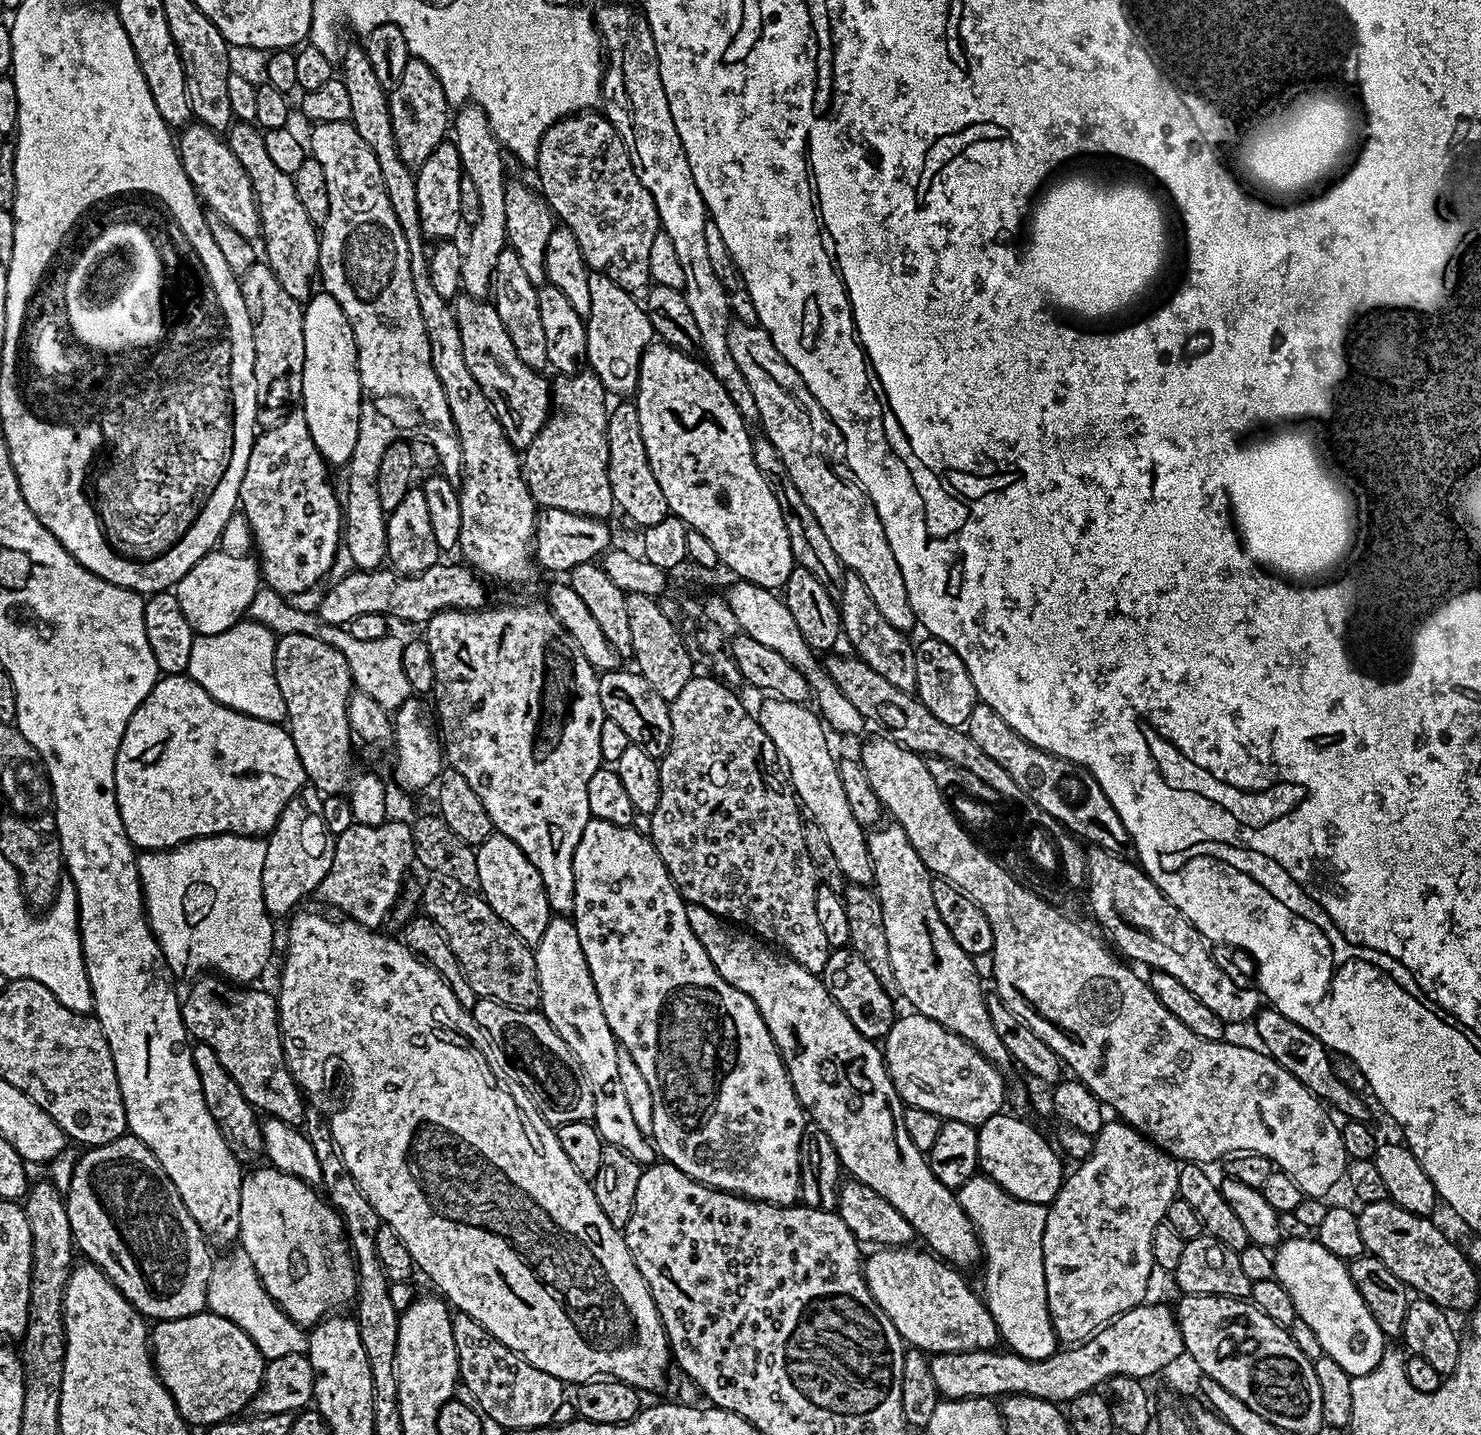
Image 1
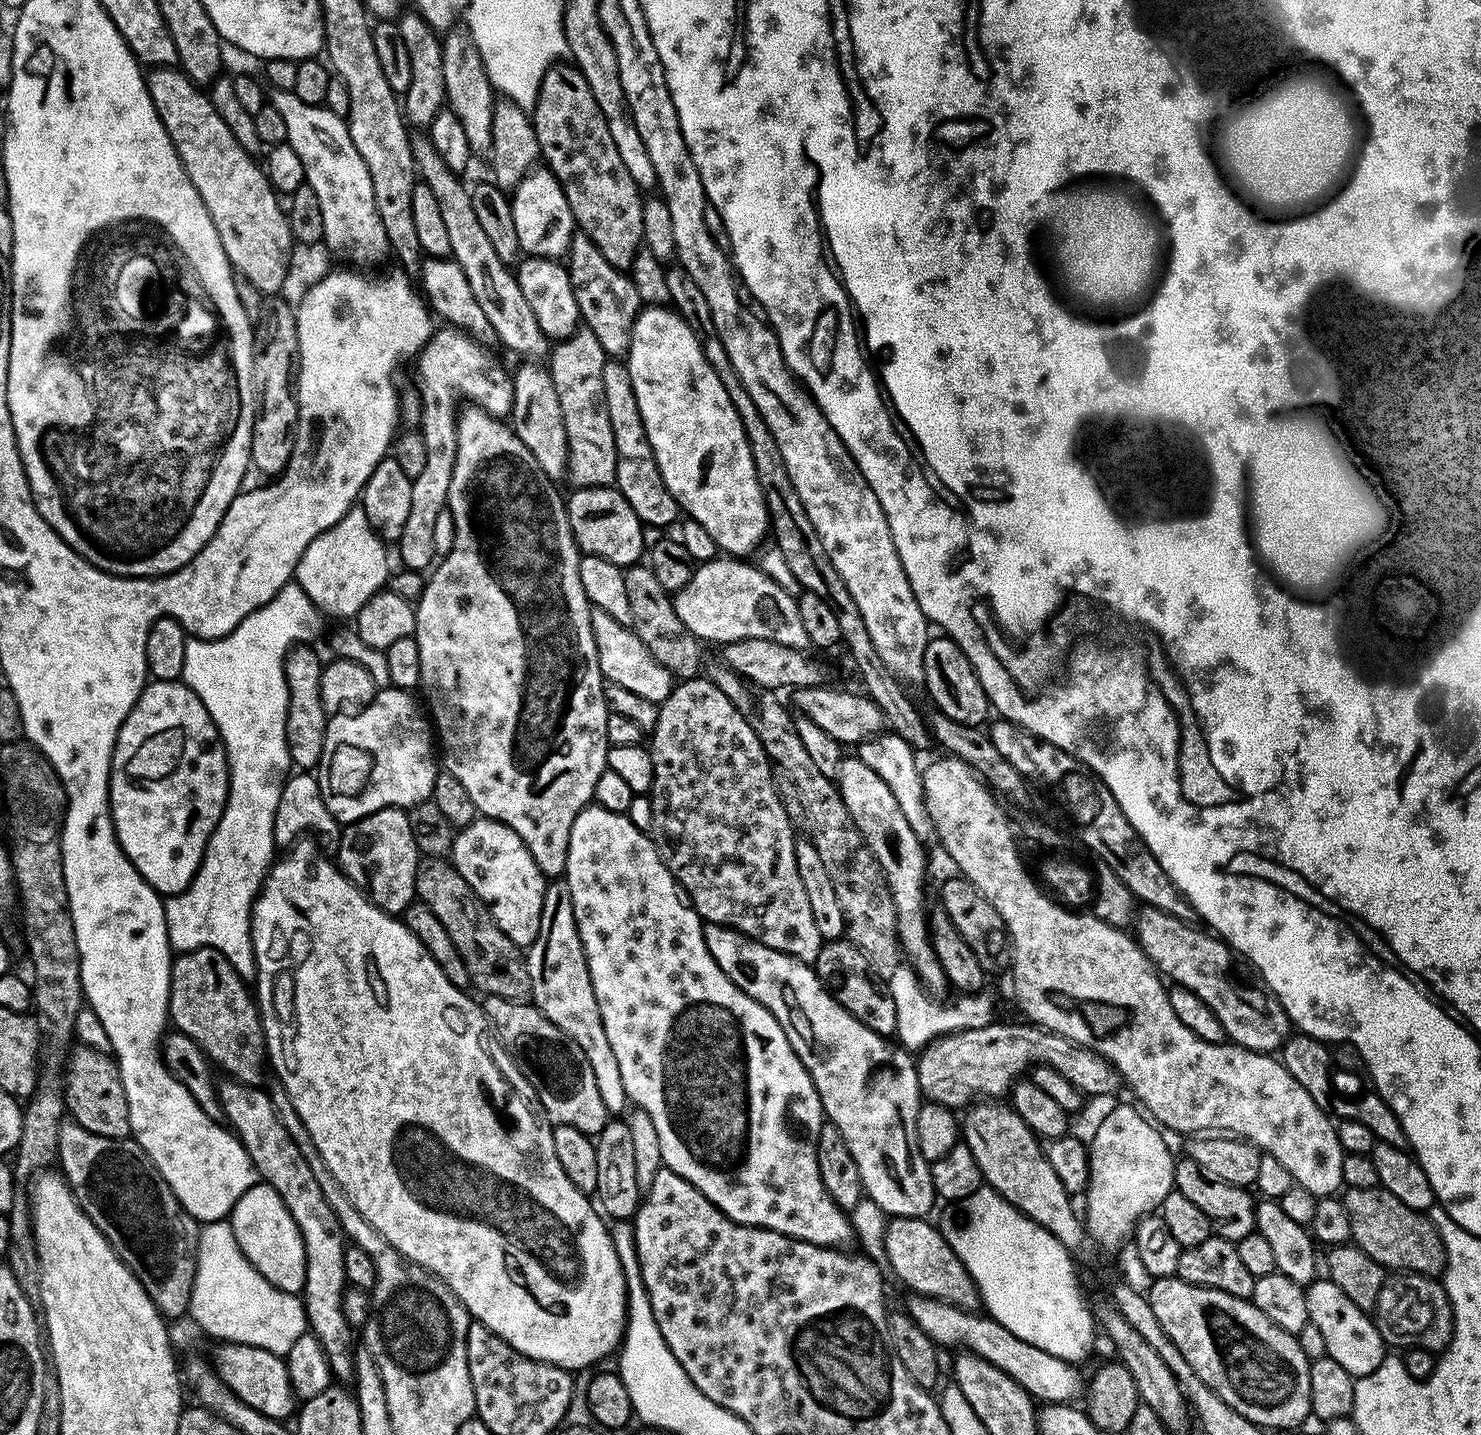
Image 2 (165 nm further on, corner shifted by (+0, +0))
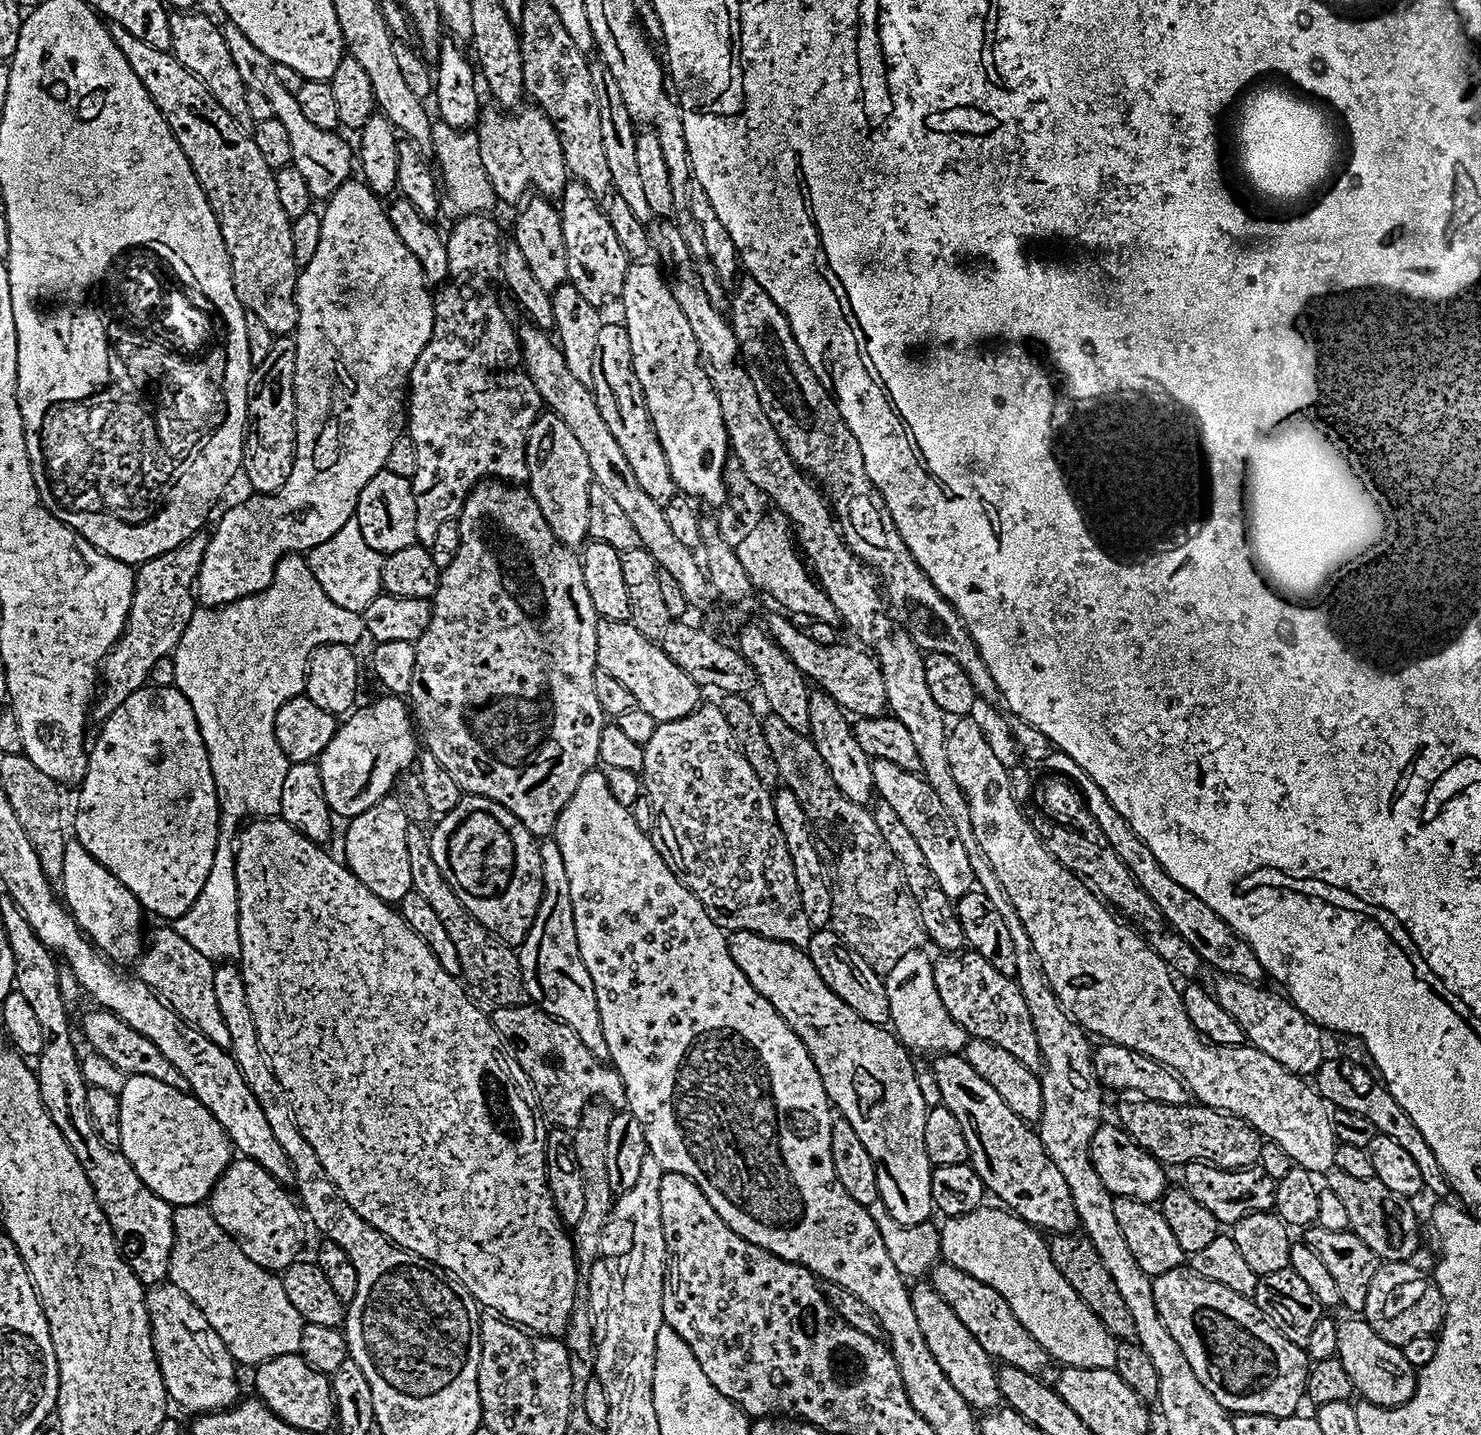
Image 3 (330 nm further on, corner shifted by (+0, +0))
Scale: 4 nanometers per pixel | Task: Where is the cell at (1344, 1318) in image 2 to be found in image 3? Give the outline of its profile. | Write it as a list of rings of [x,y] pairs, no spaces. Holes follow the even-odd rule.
[[[1348,1318],[1336,1328],[1335,1359],[1342,1362],[1342,1370],[1350,1374],[1355,1395],[1361,1401],[1383,1408],[1397,1408],[1411,1398],[1416,1389],[1417,1369],[1406,1362],[1397,1345],[1386,1342],[1362,1318]]]

